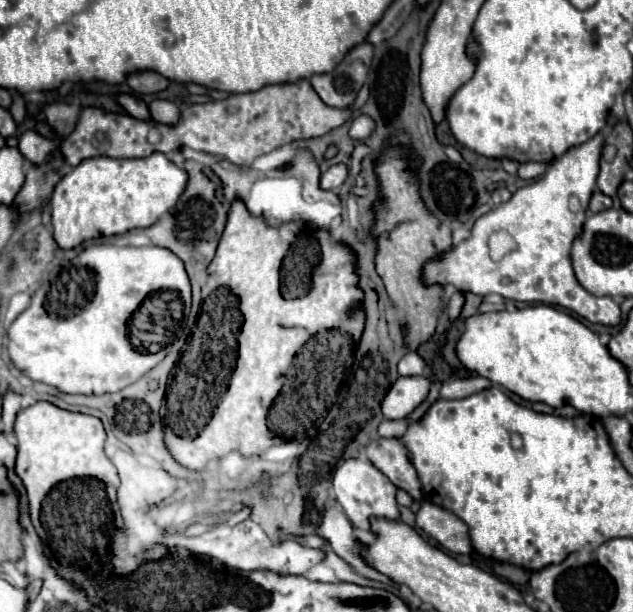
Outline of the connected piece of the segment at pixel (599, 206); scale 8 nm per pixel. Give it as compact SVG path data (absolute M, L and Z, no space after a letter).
M594 191L592 201L590 201L590 211L600 213L600 211L606 211L606 209L612 209L612 199L608 195L602 195L600 191Z

